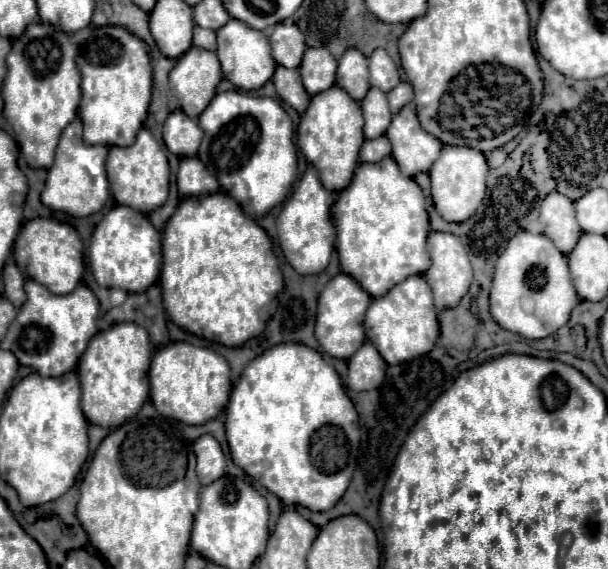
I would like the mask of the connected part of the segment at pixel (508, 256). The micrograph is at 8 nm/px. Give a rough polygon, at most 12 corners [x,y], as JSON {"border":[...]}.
{"border":[[520,230],[498,256],[490,314],[546,338],[580,298],[566,256]]}

